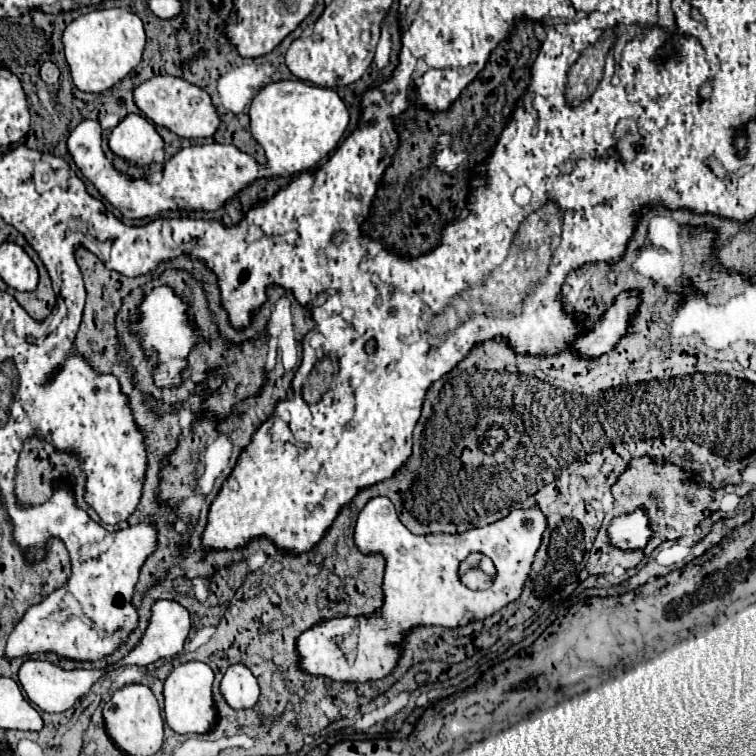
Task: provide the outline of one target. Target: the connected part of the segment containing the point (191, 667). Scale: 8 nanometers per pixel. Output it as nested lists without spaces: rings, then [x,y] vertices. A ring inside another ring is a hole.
[[[196,661],[184,663],[176,667],[164,687],[164,721],[176,731],[176,733],[206,733],[212,729],[216,721],[216,709],[212,701],[212,691],[204,691],[204,685],[198,687],[200,681],[196,681]]]

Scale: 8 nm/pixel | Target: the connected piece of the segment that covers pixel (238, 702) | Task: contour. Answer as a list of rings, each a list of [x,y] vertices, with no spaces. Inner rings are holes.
[[[230,665],[220,681],[220,693],[232,709],[250,709],[256,705],[260,687],[246,665]]]

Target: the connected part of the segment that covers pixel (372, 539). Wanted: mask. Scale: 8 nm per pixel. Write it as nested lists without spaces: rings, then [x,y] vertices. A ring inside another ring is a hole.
[[[386,497],[371,499],[359,513],[354,530],[354,541],[357,548],[364,554],[369,555],[373,550],[380,550],[386,557],[386,573],[384,573],[384,605],[372,613],[372,617],[340,617],[340,619],[324,619],[300,633],[296,639],[296,649],[300,657],[302,673],[316,675],[316,677],[328,677],[332,681],[376,681],[388,677],[392,669],[396,669],[396,661],[400,659],[400,643],[402,639],[418,625],[440,625],[440,627],[464,627],[472,621],[484,621],[486,617],[500,611],[504,605],[516,601],[522,593],[522,587],[526,583],[526,577],[532,569],[532,559],[536,549],[540,547],[542,533],[546,529],[546,517],[540,511],[538,505],[532,505],[528,509],[512,509],[506,517],[500,521],[494,521],[486,527],[470,529],[460,535],[414,535],[399,522],[393,503]],[[472,551],[480,551],[488,555],[496,569],[496,581],[486,591],[472,591],[464,587],[458,579],[458,565],[462,559],[466,559]],[[350,629],[358,631],[358,647],[356,647],[356,665],[344,661],[340,649],[336,647],[334,639],[350,633]]]

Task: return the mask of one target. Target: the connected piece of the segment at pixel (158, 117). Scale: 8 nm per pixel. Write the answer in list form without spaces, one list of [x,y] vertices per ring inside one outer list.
[[[172,75],[152,77],[150,81],[136,87],[134,101],[136,101],[140,113],[146,119],[150,119],[156,125],[162,125],[162,127],[170,129],[178,137],[188,139],[212,137],[218,129],[218,123],[220,123],[218,111],[214,109],[208,93],[202,91],[200,87],[180,79],[180,77],[172,77]]]

